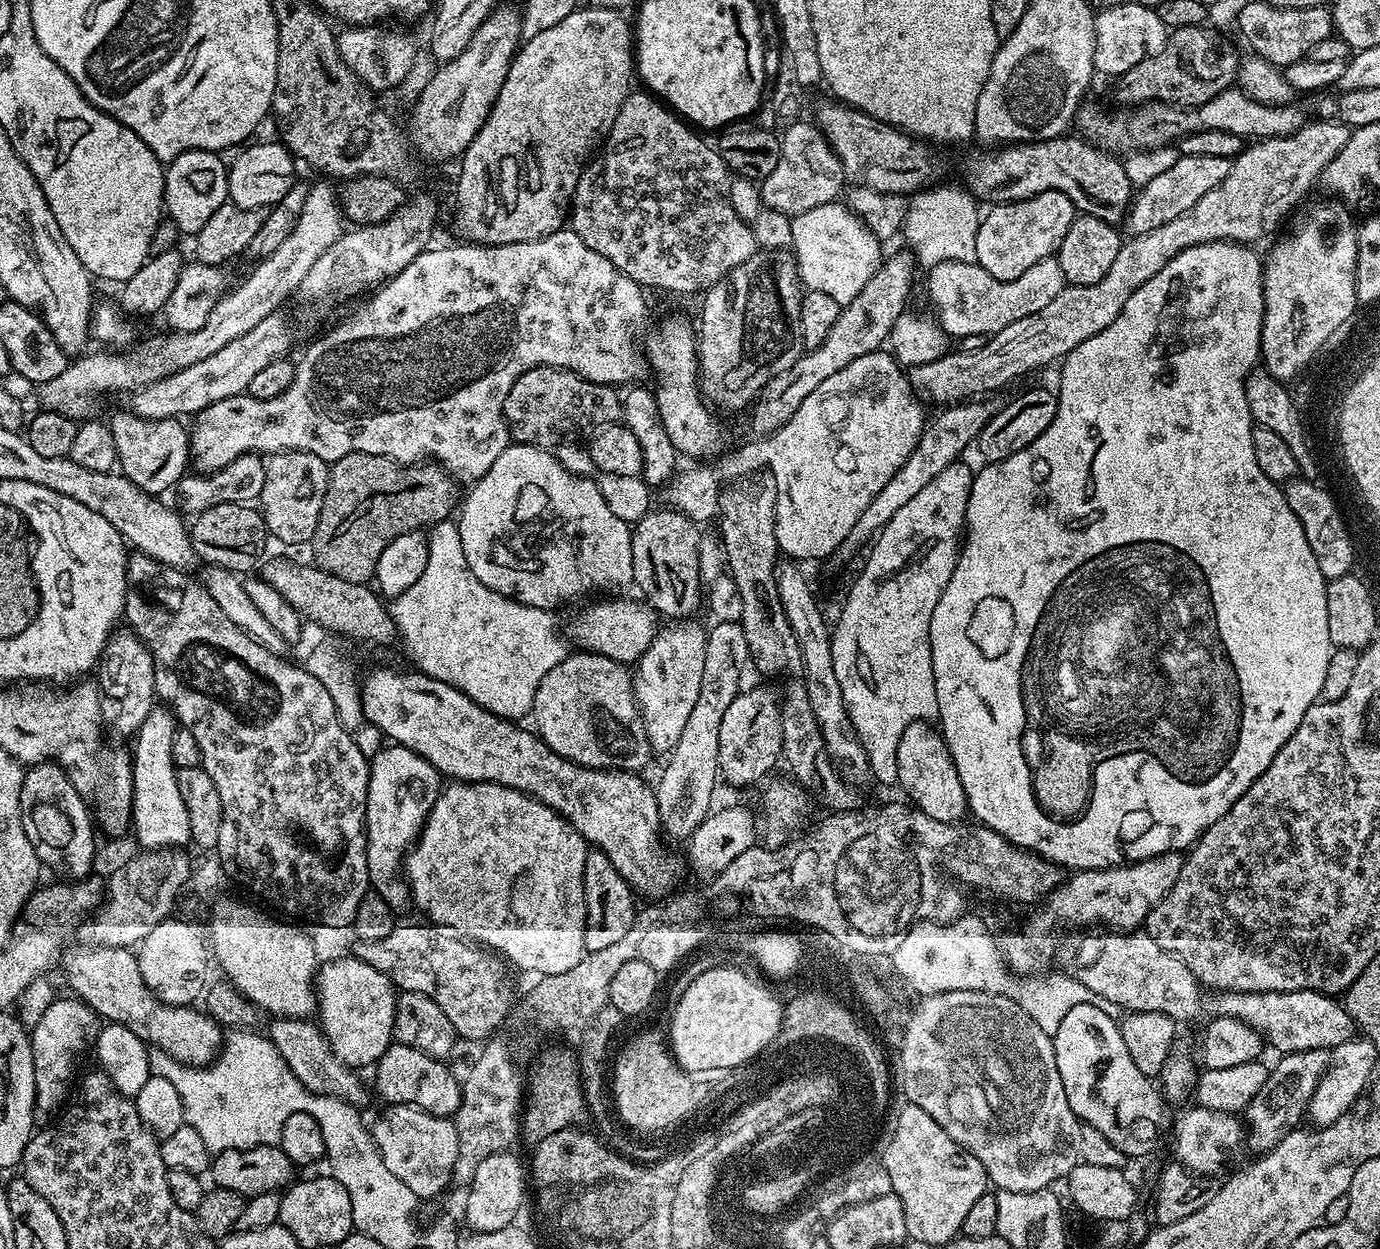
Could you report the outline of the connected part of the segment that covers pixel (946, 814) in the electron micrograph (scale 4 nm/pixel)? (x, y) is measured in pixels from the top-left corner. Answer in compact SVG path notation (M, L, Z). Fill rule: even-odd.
M931 723L911 724L898 742L896 751L898 758L898 784L920 811L930 818L938 818L938 822L960 822L968 812L968 799L962 790L962 782L958 778L958 770L952 761L950 750L943 736Z

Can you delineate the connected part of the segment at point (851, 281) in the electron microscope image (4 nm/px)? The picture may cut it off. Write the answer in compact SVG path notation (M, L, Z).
M833 202L792 217L792 243L791 251L796 258L796 269L800 275L801 285L807 291L818 290L821 294L827 294L834 298L842 306L854 302L862 286L874 278L874 274L882 263L882 242L859 220L855 212L844 202Z

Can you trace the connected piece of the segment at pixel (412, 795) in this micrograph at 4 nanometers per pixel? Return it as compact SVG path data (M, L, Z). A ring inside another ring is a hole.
M399 746L381 747L371 757L368 773L370 774L370 782L368 783L366 814L364 815L368 883L371 891L379 894L382 902L386 902L386 906L390 906L393 912L397 914L403 914L412 904L412 892L408 889L408 881L404 874L404 861L408 853L412 851L416 840L420 836L420 831L424 828L424 820L430 814L434 802L440 796L442 777L439 770L430 766L430 762L426 762L426 758L422 758L414 750Z

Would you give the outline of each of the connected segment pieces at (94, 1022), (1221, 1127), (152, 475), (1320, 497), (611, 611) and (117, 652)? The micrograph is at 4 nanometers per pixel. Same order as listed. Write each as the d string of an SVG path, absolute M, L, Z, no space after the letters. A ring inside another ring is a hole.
M57 998L53 1000L50 1010L38 1018L35 1028L31 1029L32 1053L34 1054L34 1082L36 1083L36 1111L41 1117L59 1113L65 1107L70 1093L74 1088L76 1076L76 1063L80 1060L80 1055L84 1051L91 1049L96 1042L96 1035L100 1033L102 1021L83 1000L71 998L72 1000L63 1000Z
M1197 1106L1185 1107L1180 1117L1172 1124L1172 1136L1176 1145L1172 1152L1175 1163L1190 1172L1205 1178L1213 1178L1227 1164L1232 1164L1246 1148L1246 1128L1235 1115L1218 1113ZM1237 1120L1237 1121L1236 1121Z
M123 410L110 420L119 471L149 496L163 497L177 487L190 468L190 432L176 418L142 418Z
M1312 478L1289 480L1283 485L1283 490L1286 502L1290 502L1290 510L1298 514L1298 522L1302 522L1302 530L1306 530L1306 542L1310 542L1314 558L1318 558L1318 570L1322 570L1325 581L1349 575L1353 571L1354 540L1345 524L1337 497L1319 488Z
M604 598L601 604L584 608L568 624L566 636L577 649L597 652L606 658L614 658L620 664L635 665L640 655L649 648L658 631L658 616L647 603L636 600Z
M117 630L104 648L99 672L98 687L102 693L100 715L103 723L107 727L109 724L118 735L131 737L142 726L142 722L146 722L146 714L150 714L158 700L154 686L154 658L135 632Z

